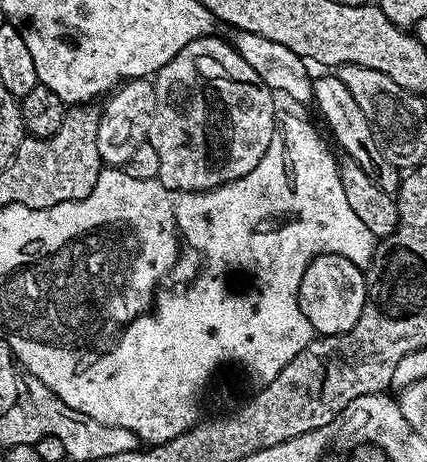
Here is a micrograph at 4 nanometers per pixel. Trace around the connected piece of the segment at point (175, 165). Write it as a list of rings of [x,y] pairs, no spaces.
[[[215,34],[188,42],[188,46],[184,46],[184,50],[180,50],[180,54],[176,54],[176,58],[153,77],[156,110],[152,114],[148,142],[160,157],[157,180],[166,188],[181,192],[208,192],[236,178],[244,178],[244,174],[256,170],[256,162],[264,158],[272,142],[276,127],[275,93],[220,36]]]

